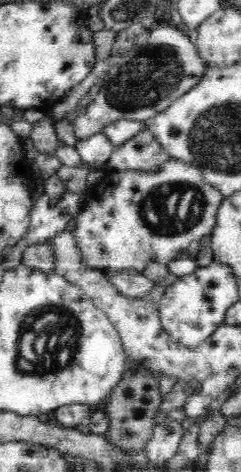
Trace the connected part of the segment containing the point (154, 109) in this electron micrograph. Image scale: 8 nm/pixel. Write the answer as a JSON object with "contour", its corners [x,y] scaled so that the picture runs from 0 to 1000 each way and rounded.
{"contour":[[[701,53],[639,55],[519,114],[427,165],[390,212],[324,237],[299,261],[320,301],[353,301],[510,254],[602,258],[689,235],[726,212],[801,191],[859,161],[867,142],[834,127],[813,93],[759,66]]]}

